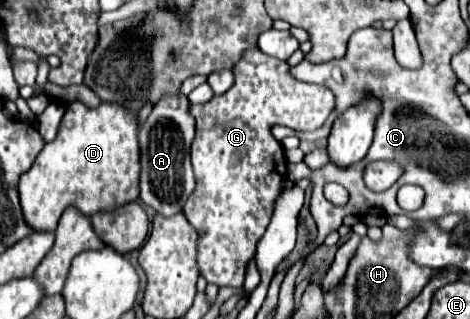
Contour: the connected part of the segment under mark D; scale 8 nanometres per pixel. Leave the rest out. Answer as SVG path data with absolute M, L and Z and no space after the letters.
M73 101L61 121L57 137L47 143L19 181L25 221L35 231L55 231L65 207L75 205L85 215L113 211L139 197L139 119L115 103L87 107Z

